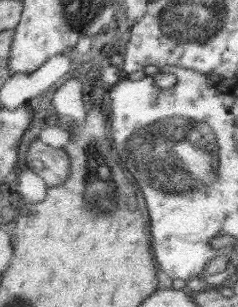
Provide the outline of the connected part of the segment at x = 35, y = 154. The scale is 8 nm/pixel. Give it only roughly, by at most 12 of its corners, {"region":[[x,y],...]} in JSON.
{"region":[[31,142],[26,164],[49,184],[63,184],[68,154]]}

